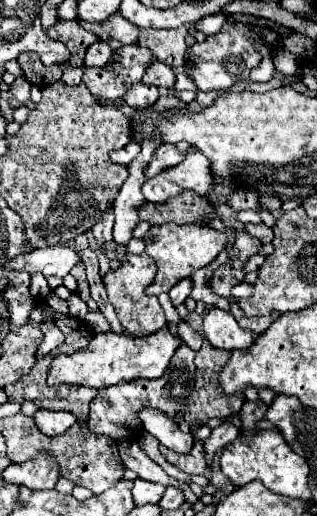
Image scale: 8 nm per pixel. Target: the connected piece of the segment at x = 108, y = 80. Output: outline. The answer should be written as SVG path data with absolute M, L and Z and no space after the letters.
M138 44L124 46L116 50L112 62L108 62L104 68L86 68L82 82L94 96L116 100L122 98L132 84L142 80L152 60L154 56L148 48Z

